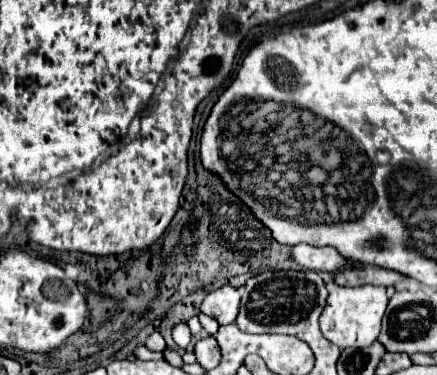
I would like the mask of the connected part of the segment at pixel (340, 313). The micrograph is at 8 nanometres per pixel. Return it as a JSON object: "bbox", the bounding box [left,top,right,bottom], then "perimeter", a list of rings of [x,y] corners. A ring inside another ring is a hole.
{"bbox":[319,286,387,348],"perimeter":[[[359,286],[359,288],[341,288],[331,290],[327,306],[319,318],[323,336],[335,346],[343,348],[367,348],[373,344],[381,332],[381,318],[387,308],[387,294],[383,286]]]}

